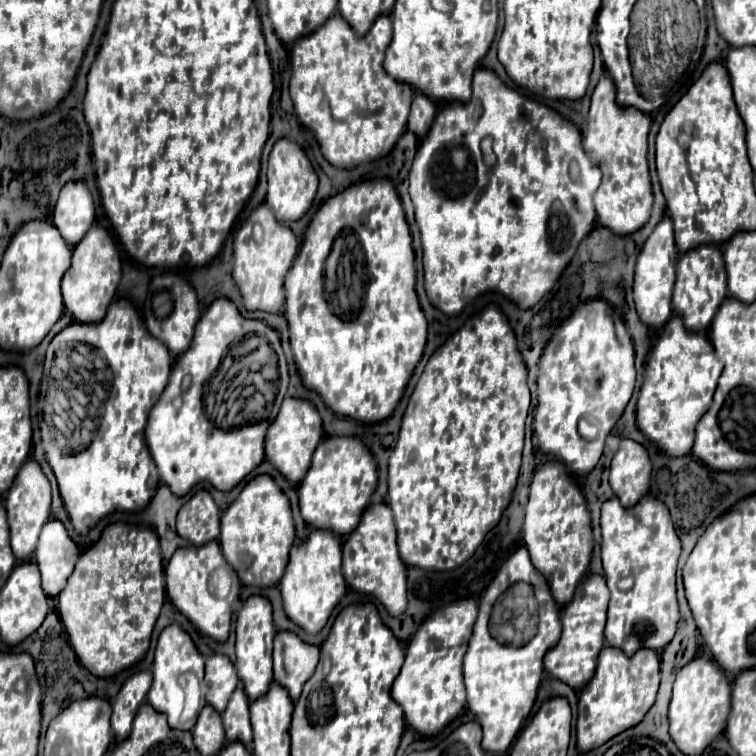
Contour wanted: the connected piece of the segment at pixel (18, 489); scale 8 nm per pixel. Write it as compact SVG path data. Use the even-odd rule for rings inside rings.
M28 459L28 463L24 463L24 467L18 471L16 483L12 483L10 491L6 493L6 511L14 555L16 559L30 559L36 549L40 529L50 519L50 481L46 479L38 461Z

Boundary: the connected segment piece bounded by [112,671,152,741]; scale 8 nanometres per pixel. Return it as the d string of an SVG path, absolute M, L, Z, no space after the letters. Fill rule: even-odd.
M138 671L132 677L128 677L126 683L122 685L122 689L118 691L114 705L112 705L112 731L118 741L128 737L132 719L134 719L140 703L146 701L150 683L152 683L152 673Z

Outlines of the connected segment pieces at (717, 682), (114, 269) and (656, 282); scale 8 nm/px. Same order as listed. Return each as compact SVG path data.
M706 655L694 657L676 673L668 719L670 735L682 753L700 755L700 751L704 751L704 747L708 747L708 743L724 731L730 713L730 691L732 687L728 675Z
M92 225L84 239L72 249L72 265L62 279L62 297L66 309L80 323L98 323L116 293L120 281L120 255L106 229Z
M664 215L654 227L652 235L646 239L634 273L634 303L640 311L640 319L650 327L662 327L672 317L672 289L674 289L674 269L678 259L678 247L674 243L672 219Z

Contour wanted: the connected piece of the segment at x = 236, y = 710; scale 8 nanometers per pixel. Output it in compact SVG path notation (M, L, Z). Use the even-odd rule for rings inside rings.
M238 687L232 693L232 699L228 707L222 713L222 723L226 729L228 741L242 741L246 747L252 743L252 727L250 727L250 715L248 715L248 695Z

